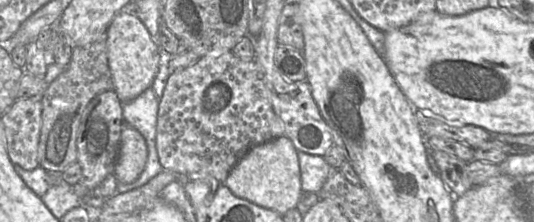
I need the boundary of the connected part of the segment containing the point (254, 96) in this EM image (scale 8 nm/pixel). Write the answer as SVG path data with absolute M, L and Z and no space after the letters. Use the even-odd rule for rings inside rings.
M221 51L200 57L194 65L173 71L170 74L162 97L160 98L157 117L156 147L159 162L163 169L175 172L182 178L188 180L216 180L224 183L231 169L249 149L282 135L284 135L284 126L273 110L269 98L269 90L265 85L263 69L255 59L243 60L235 56L231 51Z

